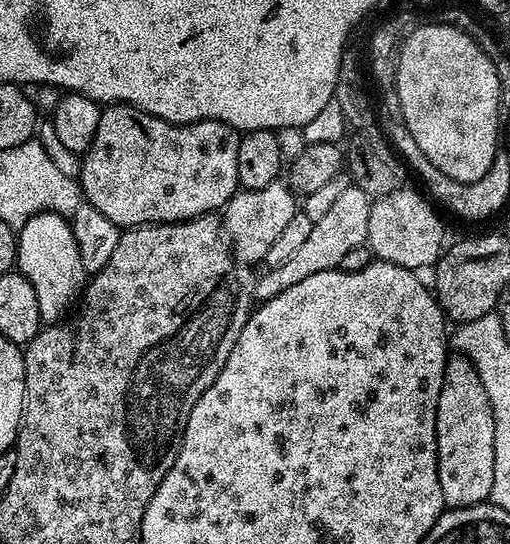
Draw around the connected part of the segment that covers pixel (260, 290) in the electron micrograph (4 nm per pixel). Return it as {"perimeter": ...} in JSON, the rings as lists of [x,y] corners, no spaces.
{"perimeter":[[[351,186],[339,194],[335,206],[313,222],[311,238],[299,246],[299,250],[291,258],[274,268],[266,267],[265,273],[255,284],[255,296],[258,301],[264,302],[283,294],[283,290],[291,290],[295,282],[303,282],[303,278],[311,278],[311,274],[320,272],[332,272],[342,261],[350,250],[362,247],[367,241],[367,218],[369,217],[369,206],[371,200],[366,196],[362,188]]]}

